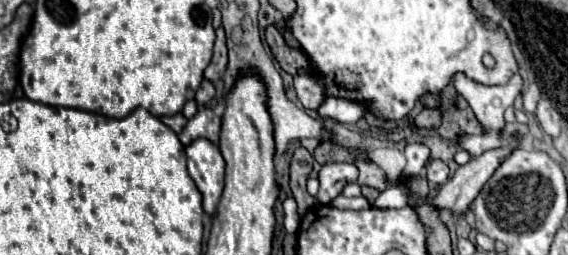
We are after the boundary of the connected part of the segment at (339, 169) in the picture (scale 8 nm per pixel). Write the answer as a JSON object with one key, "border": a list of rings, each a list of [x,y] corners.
{"border":[[[347,162],[325,164],[325,166],[321,166],[317,178],[319,178],[319,184],[321,184],[317,200],[321,204],[329,204],[335,196],[339,196],[343,192],[343,188],[347,184],[357,180],[357,166],[347,164]]]}

